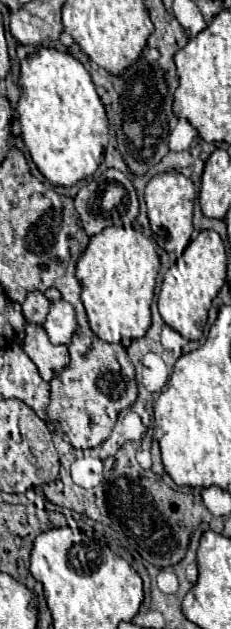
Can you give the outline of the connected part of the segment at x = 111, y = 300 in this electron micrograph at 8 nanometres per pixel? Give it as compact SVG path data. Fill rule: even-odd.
M110 227L90 237L86 251L78 259L76 277L82 285L82 303L86 307L90 327L102 341L126 343L126 341L144 337L144 333L150 327L150 305L154 297L158 269L160 269L160 257L154 245L150 243L148 237L144 237L140 231L132 227Z

